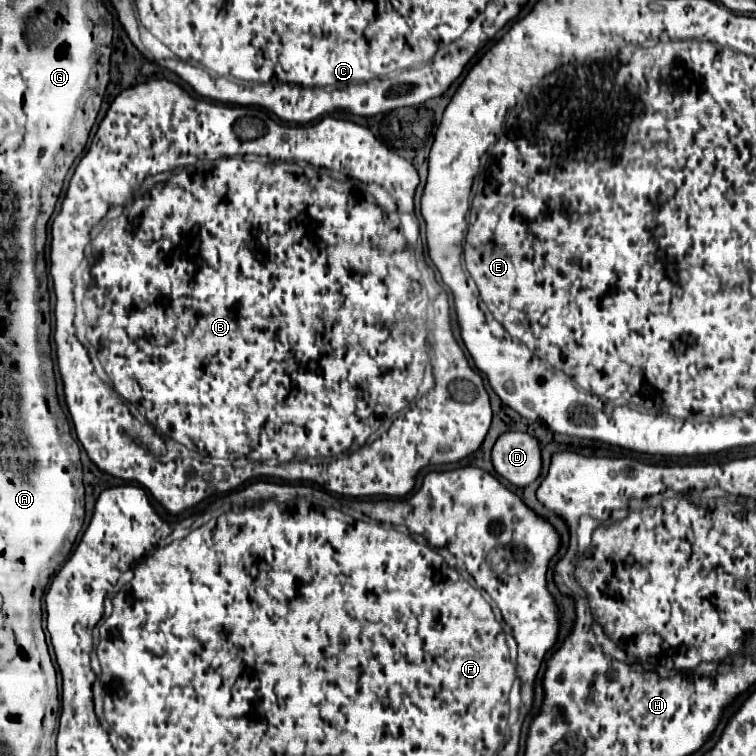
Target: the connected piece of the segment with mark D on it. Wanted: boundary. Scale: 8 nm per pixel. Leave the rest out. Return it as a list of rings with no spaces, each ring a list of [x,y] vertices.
[[[504,432],[491,451],[496,472],[514,486],[532,484],[542,470],[540,444],[526,432]]]

